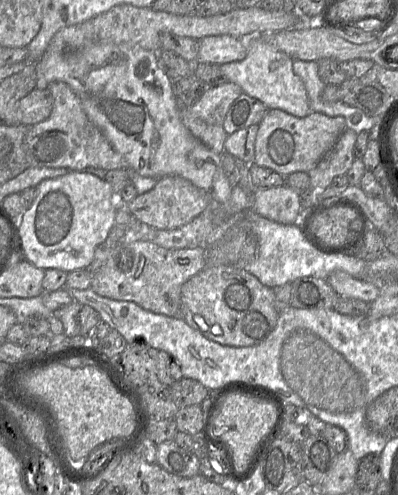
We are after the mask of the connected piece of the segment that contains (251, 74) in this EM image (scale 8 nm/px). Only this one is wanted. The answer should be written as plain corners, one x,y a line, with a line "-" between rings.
249,38
247,43
248,52
243,60
220,65
228,81
239,85
244,93
260,100
268,109
280,109
296,117
309,115
307,91
293,71
293,59
263,38

